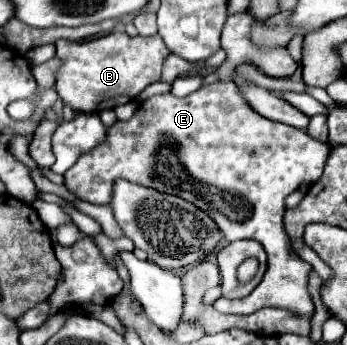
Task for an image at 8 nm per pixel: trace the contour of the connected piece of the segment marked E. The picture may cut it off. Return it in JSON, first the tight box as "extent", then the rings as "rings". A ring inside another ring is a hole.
{"extent":[64,82,328,316],"rings":[[[216,82],[210,86],[202,86],[200,90],[184,98],[174,98],[172,94],[166,94],[152,96],[150,100],[146,100],[146,104],[140,104],[132,120],[116,122],[114,126],[110,126],[106,140],[76,160],[76,164],[64,174],[64,184],[74,196],[82,196],[82,200],[92,204],[110,202],[110,188],[116,178],[154,188],[158,192],[170,192],[192,202],[216,222],[226,242],[244,238],[256,240],[264,246],[268,254],[268,270],[262,282],[252,290],[252,294],[240,300],[216,300],[214,308],[218,312],[250,314],[260,308],[282,308],[294,312],[296,316],[308,316],[314,312],[314,304],[308,292],[308,276],[312,272],[312,266],[290,254],[282,216],[286,210],[286,196],[292,194],[302,182],[312,184],[314,180],[318,180],[324,172],[326,156],[328,144],[312,138],[310,134],[306,134],[306,130],[298,130],[294,126],[286,126],[258,116],[238,96],[238,88],[234,82]],[[176,160],[188,174],[176,174]]]}

